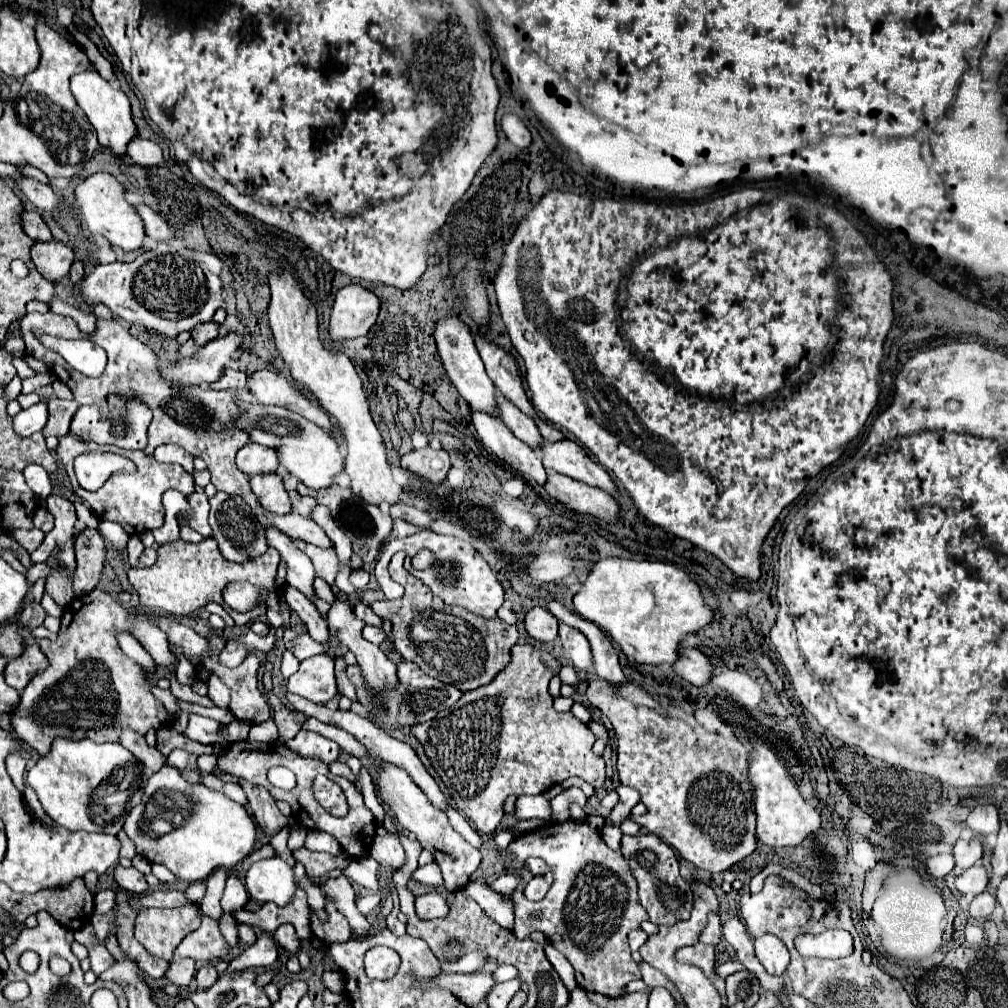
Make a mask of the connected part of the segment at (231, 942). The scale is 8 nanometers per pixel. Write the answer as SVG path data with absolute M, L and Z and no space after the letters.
M224 913L220 918L220 931L224 936L229 949L238 943L237 922L230 913Z

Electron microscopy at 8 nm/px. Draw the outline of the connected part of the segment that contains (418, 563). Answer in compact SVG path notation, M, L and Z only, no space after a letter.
M422 549L422 551L418 551L418 553L412 557L414 569L428 569L428 567L434 565L434 561L436 561L436 555L434 555L432 551L428 551L428 549Z

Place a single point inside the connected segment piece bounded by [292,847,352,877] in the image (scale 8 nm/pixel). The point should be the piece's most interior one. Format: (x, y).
(316, 863)

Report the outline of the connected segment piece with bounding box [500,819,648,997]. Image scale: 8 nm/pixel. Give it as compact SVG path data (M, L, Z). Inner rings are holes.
M574 819L562 823L552 821L538 831L516 837L508 849L500 849L500 859L508 869L522 873L522 883L510 895L516 913L512 931L518 939L528 937L532 931L542 931L548 941L572 963L576 981L586 991L620 997L624 993L624 985L642 977L638 963L630 957L626 935L628 931L638 929L638 925L648 919L648 913L638 903L636 879L628 867L628 861L604 843L600 831ZM506 851L516 855L512 865L504 857ZM530 857L544 859L554 873L550 891L538 903L524 897L524 887L530 879L530 871L524 863ZM534 913L540 913L540 917L532 917Z

